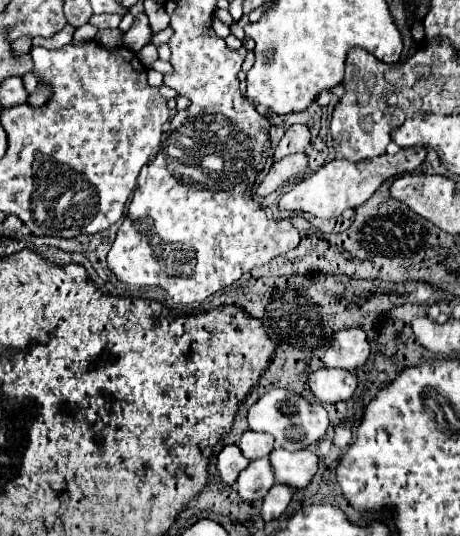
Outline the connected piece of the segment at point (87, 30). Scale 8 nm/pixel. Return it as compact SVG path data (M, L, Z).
M85 24L76 29L73 35L73 44L77 44L80 41L93 39L98 31L98 28L90 24Z

